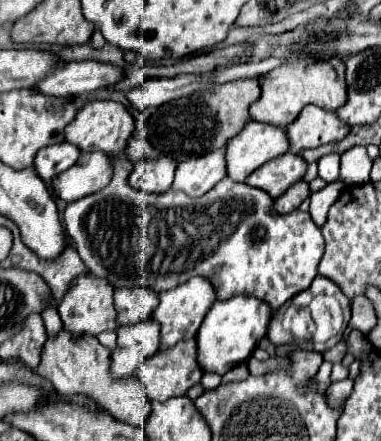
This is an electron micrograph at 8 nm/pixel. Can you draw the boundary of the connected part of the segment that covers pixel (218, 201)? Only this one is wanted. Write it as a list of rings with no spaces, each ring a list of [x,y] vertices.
[[[119,156],[113,178],[103,190],[69,202],[63,210],[63,226],[93,276],[105,278],[113,288],[143,286],[157,294],[177,288],[193,276],[203,276],[213,284],[217,300],[227,300],[235,294],[255,296],[269,304],[271,314],[311,286],[323,256],[323,236],[309,212],[293,210],[281,216],[273,210],[273,198],[267,192],[229,178],[221,180],[201,198],[189,198],[185,192],[173,188],[163,194],[145,194],[129,186],[127,178],[131,170],[132,163],[125,156]]]

